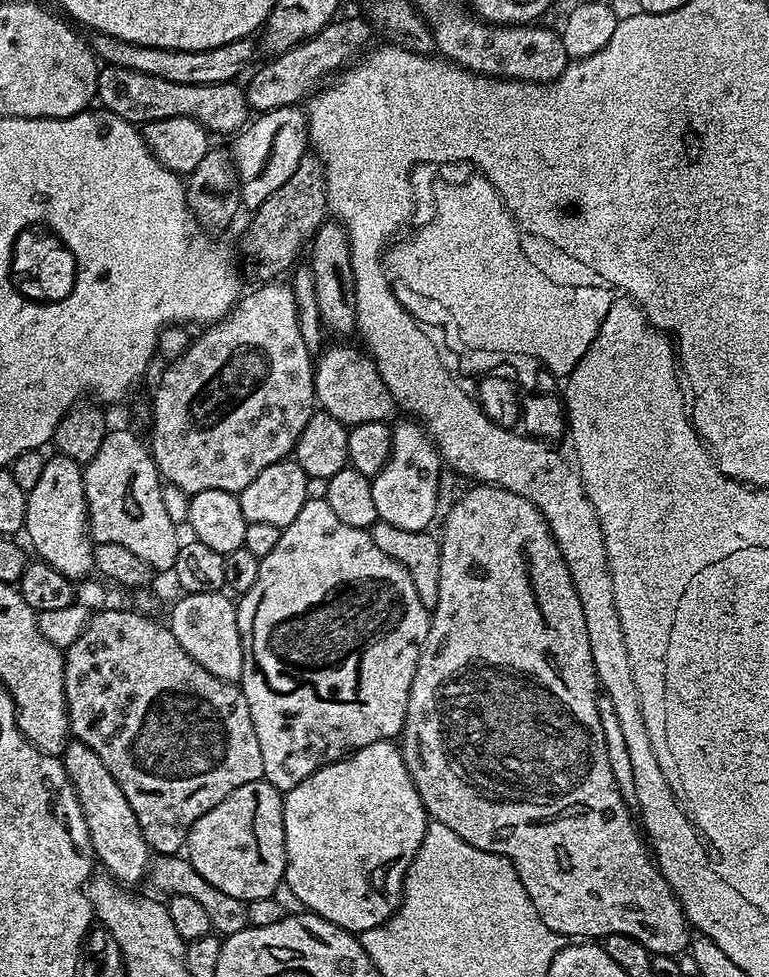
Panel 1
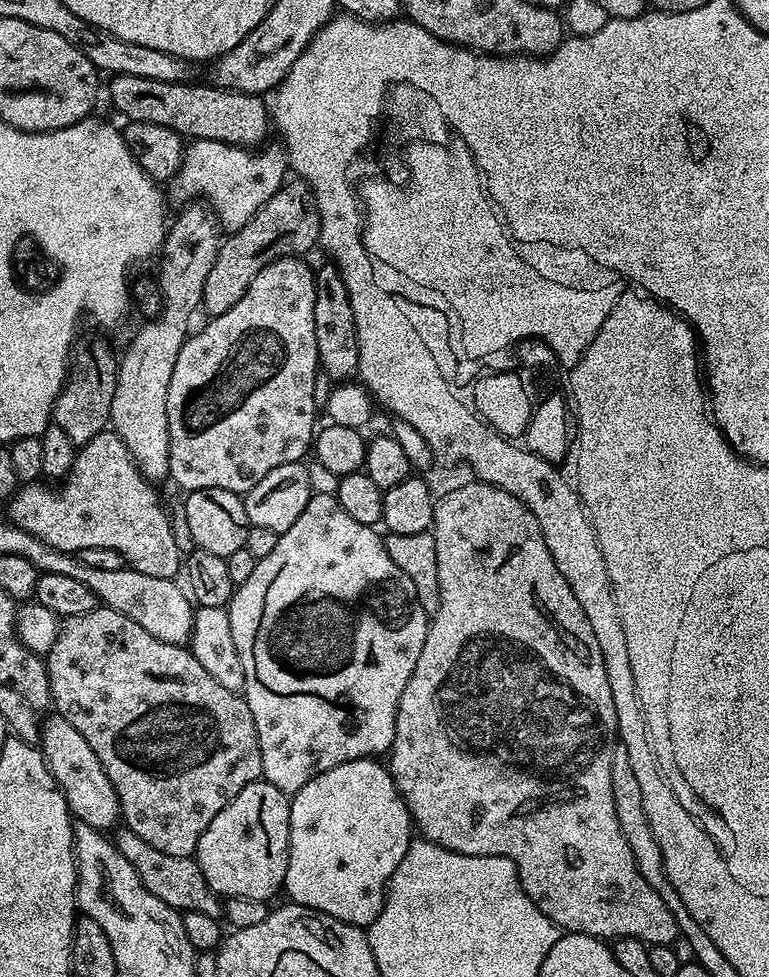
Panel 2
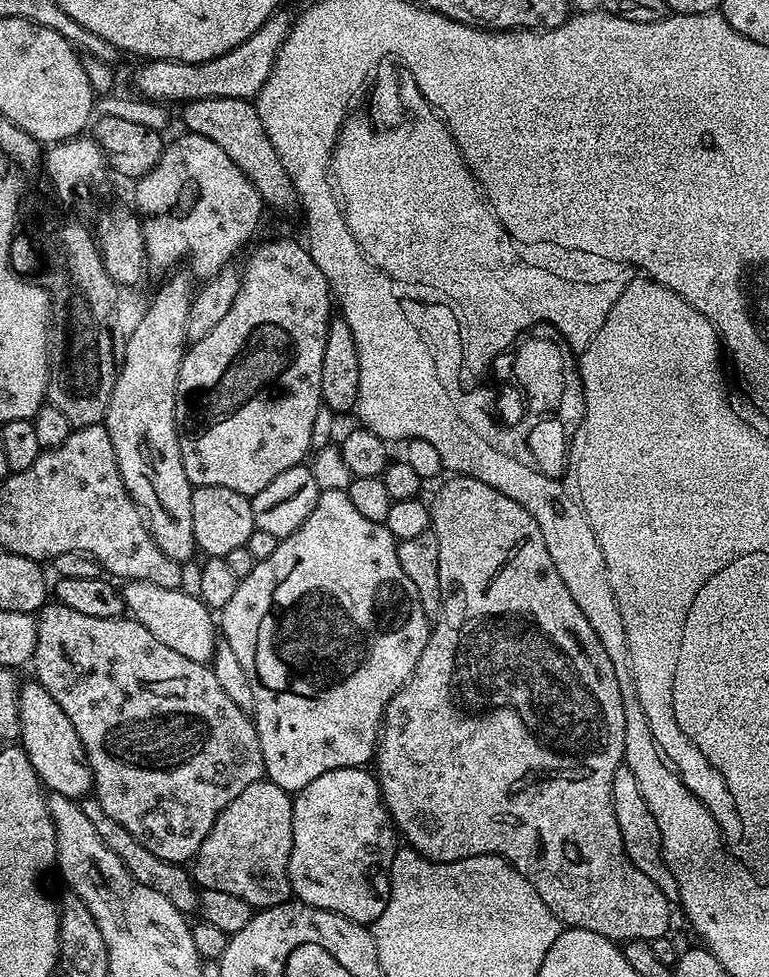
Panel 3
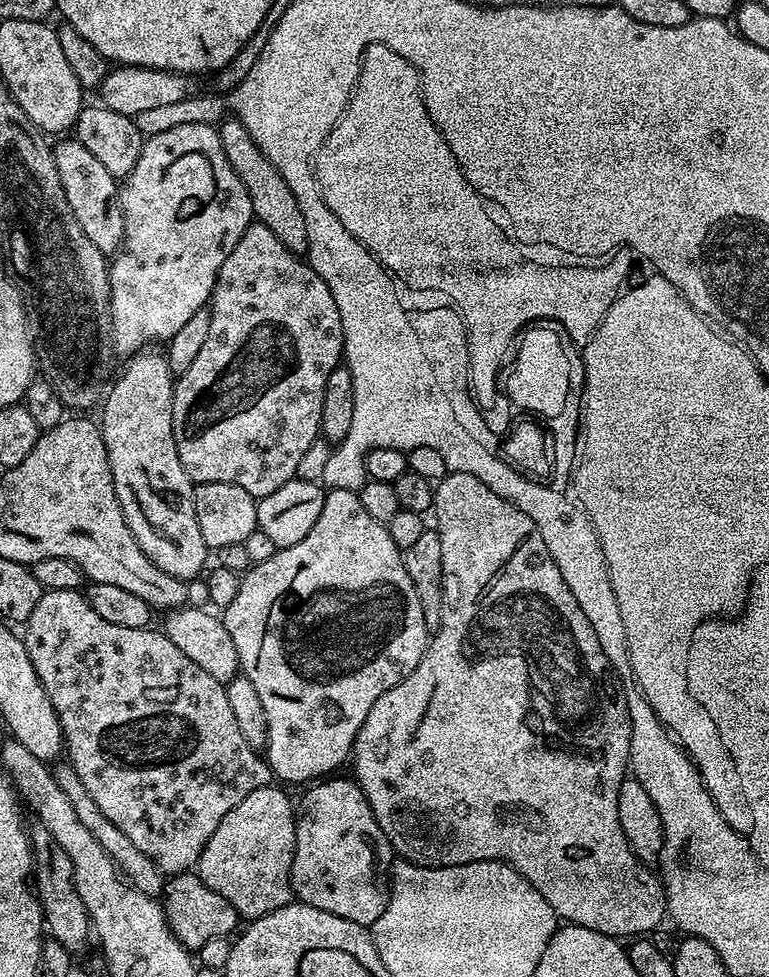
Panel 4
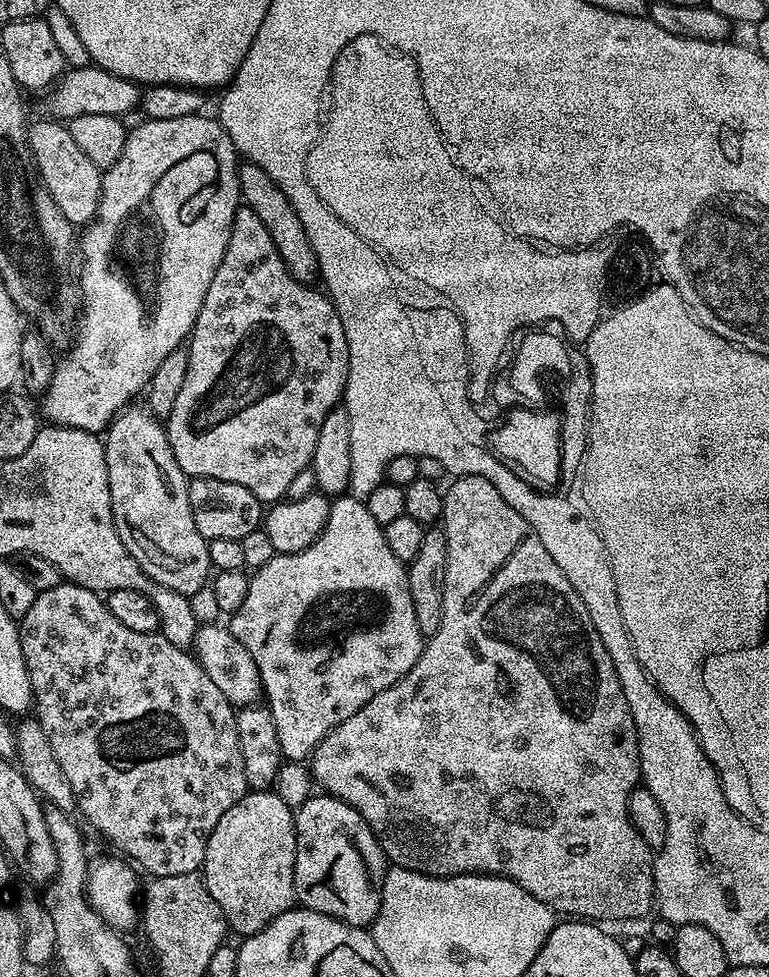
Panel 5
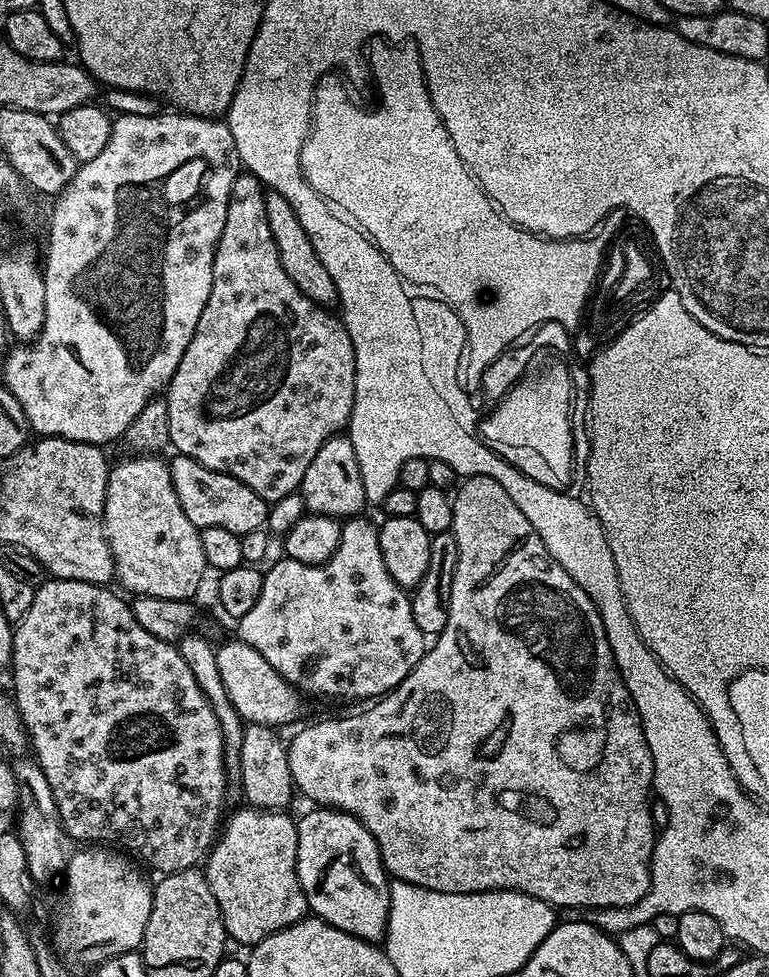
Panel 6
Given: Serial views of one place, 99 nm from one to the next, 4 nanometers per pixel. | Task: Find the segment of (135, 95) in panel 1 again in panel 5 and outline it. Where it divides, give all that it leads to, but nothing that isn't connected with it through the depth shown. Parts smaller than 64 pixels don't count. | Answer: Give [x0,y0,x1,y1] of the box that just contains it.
[238,162,320,285]

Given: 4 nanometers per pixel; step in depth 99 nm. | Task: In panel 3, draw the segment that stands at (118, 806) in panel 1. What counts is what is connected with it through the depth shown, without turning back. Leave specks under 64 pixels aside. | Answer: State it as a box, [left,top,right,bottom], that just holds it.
[19,682,94,801]

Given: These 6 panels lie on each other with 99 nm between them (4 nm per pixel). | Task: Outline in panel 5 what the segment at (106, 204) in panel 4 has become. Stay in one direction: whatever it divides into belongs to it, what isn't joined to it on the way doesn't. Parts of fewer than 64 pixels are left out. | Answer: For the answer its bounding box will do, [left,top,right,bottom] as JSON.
[28,120,102,226]

